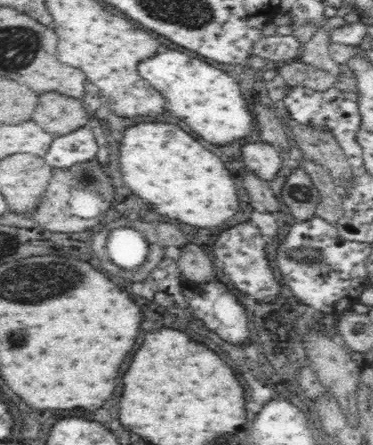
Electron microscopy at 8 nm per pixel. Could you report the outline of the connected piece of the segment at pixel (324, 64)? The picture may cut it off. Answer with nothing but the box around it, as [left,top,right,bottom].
[298,16,347,78]

